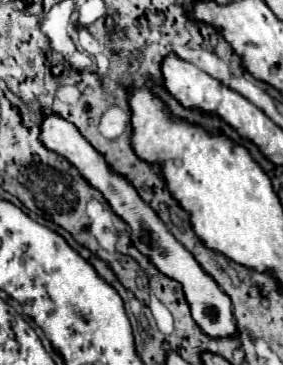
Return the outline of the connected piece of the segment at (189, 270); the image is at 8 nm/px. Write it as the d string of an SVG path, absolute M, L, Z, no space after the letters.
M59 116L43 118L41 142L49 150L65 156L69 162L75 164L77 170L81 170L81 174L85 174L85 178L89 178L89 184L95 186L107 198L107 202L113 208L113 212L119 214L127 222L129 234L131 234L131 240L135 242L135 246L145 256L149 256L149 260L159 268L159 272L163 272L169 278L175 278L177 282L183 284L185 298L187 298L187 302L191 306L191 316L201 326L201 330L205 330L205 334L209 334L209 336L225 336L225 334L235 334L237 332L237 326L235 326L233 314L231 314L229 296L213 282L213 278L209 278L209 274L205 274L205 270L201 270L201 266L197 266L195 258L181 246L181 242L177 242L173 238L173 234L169 234L167 226L139 198L135 188L123 176L117 176L117 174L113 174L109 170L109 166L105 164L103 156L79 134L79 130L71 122L67 122L67 120L59 118Z

